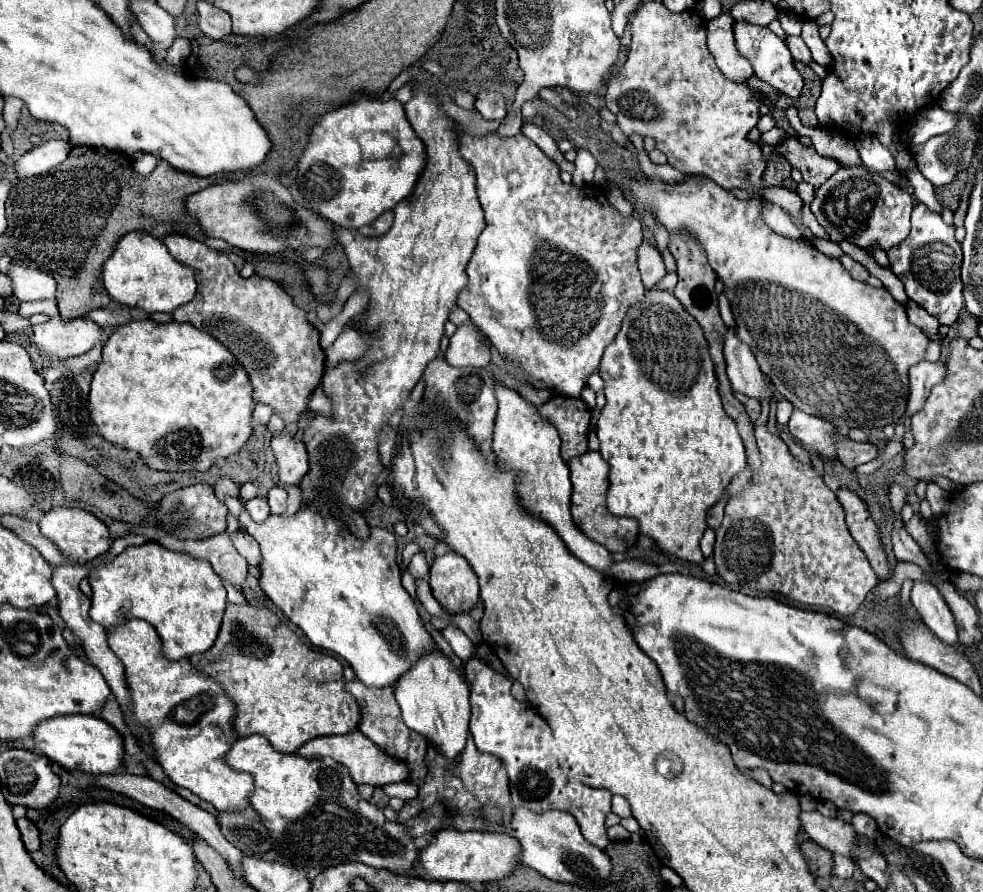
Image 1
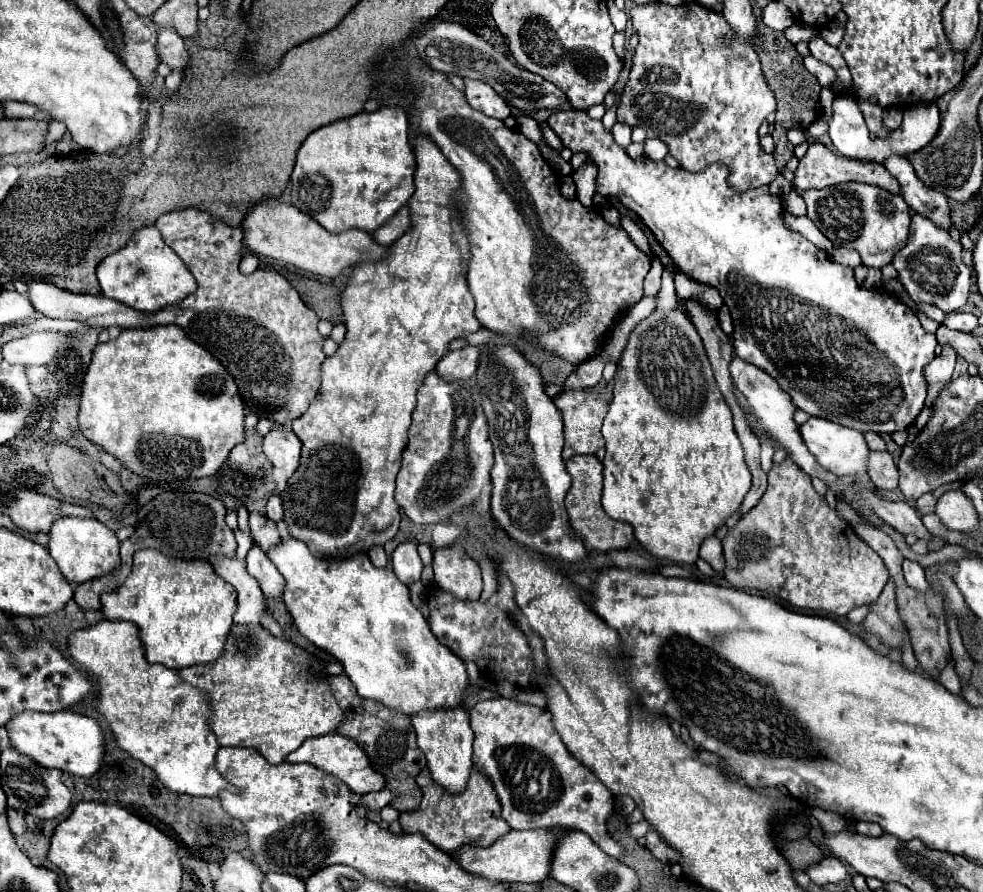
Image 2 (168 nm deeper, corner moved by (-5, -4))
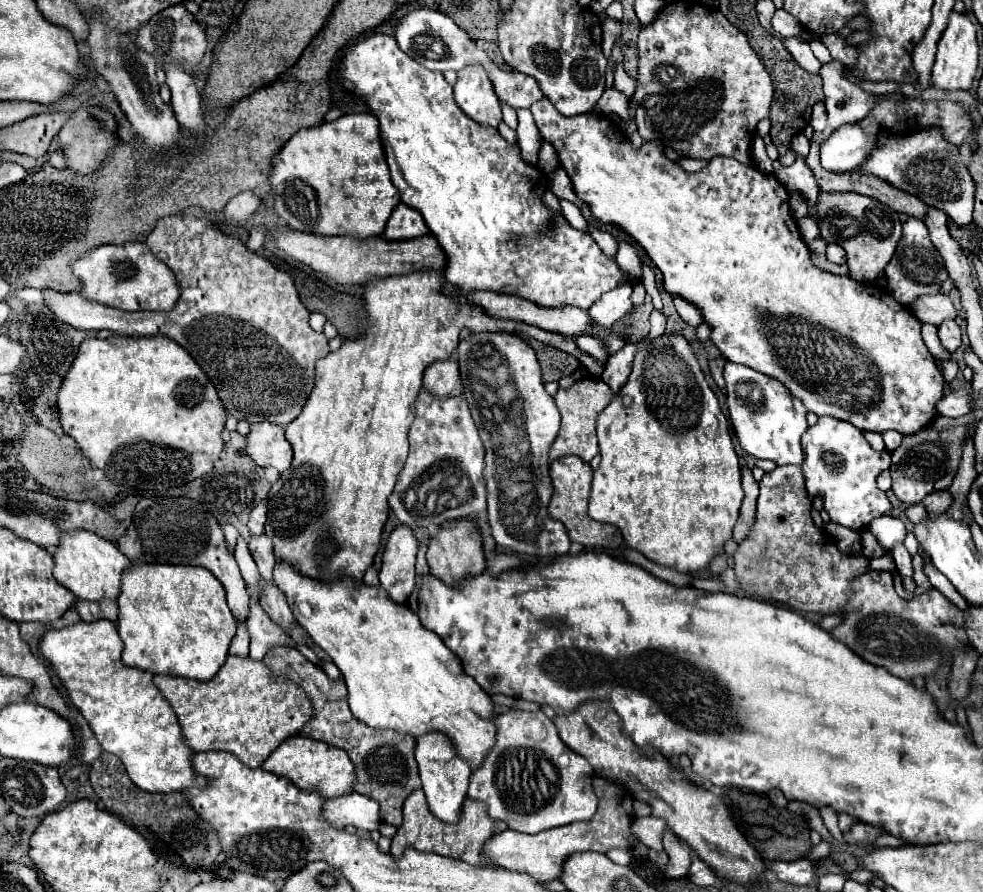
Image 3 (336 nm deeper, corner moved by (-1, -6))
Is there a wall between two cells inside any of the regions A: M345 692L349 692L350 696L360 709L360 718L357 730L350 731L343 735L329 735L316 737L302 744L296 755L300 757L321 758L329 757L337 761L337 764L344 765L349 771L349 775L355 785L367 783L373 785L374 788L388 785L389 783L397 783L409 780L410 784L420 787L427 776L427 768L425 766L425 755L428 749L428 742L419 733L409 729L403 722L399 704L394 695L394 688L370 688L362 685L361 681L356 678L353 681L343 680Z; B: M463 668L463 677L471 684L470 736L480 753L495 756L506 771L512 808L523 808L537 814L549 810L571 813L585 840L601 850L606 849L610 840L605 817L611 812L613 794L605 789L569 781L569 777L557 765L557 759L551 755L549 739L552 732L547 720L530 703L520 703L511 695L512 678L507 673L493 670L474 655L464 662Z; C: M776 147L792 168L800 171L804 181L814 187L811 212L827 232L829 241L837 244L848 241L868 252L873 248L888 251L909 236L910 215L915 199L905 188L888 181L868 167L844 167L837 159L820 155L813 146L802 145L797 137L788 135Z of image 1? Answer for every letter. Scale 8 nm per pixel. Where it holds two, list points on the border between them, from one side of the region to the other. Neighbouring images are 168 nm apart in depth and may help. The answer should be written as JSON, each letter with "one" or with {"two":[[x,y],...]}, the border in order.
{"A":{"two":[[357,730],[360,730],[387,754],[400,760],[408,769],[408,779]]},"B":"one","C":{"two":[[841,165],[832,175],[814,188]]}}

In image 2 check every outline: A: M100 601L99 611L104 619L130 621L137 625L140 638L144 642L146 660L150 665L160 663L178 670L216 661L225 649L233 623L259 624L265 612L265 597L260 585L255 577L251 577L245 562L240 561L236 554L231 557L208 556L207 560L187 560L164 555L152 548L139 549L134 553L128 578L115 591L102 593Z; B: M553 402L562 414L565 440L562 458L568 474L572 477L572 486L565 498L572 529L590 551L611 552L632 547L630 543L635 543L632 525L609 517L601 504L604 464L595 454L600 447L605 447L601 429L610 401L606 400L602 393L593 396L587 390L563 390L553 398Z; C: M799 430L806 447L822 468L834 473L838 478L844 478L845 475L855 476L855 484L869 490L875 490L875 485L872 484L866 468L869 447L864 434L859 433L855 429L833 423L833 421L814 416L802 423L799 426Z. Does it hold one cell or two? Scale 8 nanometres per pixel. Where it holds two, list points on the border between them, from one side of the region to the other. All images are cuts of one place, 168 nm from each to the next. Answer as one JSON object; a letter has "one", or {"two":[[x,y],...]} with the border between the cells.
{"A":{"two":[[207,559],[213,570],[236,593],[235,611],[232,618],[234,622]]},"B":{"two":[[594,454],[576,454],[564,461]]},"C":"one"}

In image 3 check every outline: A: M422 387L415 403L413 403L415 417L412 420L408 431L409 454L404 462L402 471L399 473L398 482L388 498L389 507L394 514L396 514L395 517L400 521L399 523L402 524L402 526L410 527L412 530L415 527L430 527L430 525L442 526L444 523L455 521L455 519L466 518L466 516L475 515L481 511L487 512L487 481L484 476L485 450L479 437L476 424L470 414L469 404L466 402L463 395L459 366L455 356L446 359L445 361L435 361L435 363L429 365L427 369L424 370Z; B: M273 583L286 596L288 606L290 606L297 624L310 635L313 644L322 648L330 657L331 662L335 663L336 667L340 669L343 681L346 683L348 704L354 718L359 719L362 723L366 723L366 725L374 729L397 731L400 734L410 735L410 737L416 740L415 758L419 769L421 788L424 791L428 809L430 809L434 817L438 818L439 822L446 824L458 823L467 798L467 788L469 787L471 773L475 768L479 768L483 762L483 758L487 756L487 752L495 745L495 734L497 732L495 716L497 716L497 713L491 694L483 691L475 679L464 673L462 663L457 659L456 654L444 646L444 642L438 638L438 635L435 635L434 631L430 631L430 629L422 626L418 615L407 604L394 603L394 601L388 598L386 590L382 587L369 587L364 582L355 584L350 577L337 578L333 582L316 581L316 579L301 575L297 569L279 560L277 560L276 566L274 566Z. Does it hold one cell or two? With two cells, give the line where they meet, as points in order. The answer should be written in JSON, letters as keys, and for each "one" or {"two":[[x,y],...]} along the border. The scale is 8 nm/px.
{"A":{"two":[[422,388],[440,398],[462,394]]},"B":{"two":[[416,740],[426,732],[441,732],[451,742],[455,752],[473,769]]}}

